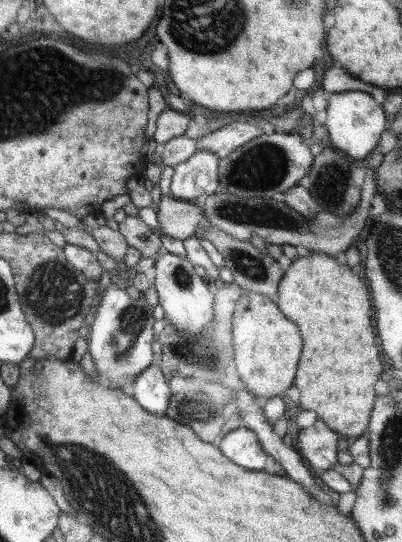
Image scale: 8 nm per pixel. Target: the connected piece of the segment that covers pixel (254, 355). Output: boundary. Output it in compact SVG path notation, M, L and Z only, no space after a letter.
M246 291L243 294L233 318L233 342L236 368L252 394L267 400L279 396L292 386L298 362L301 362L302 336L298 332L298 325L270 298L258 292Z

